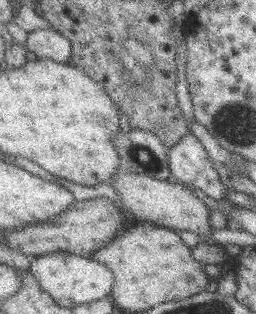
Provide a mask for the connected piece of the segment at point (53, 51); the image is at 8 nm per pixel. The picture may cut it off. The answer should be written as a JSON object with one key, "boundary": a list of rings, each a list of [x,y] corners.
{"boundary":[[[55,28],[29,32],[26,45],[39,59],[52,58],[59,62],[71,63],[72,42]]]}

